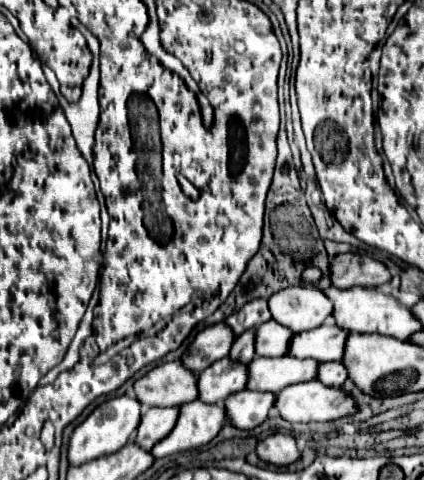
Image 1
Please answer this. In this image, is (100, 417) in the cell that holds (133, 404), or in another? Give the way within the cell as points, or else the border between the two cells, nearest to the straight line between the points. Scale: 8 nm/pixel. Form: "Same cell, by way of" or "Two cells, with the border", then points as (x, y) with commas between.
Same cell, by way of (115, 403)

